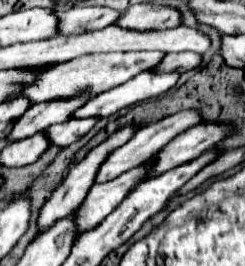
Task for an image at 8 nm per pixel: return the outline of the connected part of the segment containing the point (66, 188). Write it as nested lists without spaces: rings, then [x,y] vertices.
[[[136,128],[118,130],[114,138],[108,138],[106,142],[102,142],[102,146],[96,146],[94,150],[90,150],[90,154],[82,162],[78,162],[78,166],[70,168],[62,184],[52,192],[52,196],[40,208],[40,216],[36,220],[38,234],[52,228],[58,220],[74,214],[74,210],[78,208],[78,202],[82,202],[82,198],[86,196],[86,190],[90,190],[90,186],[94,184],[94,172],[98,172],[98,164],[102,164],[102,158],[106,158],[110,150],[126,144],[130,136],[134,136],[134,132]]]

